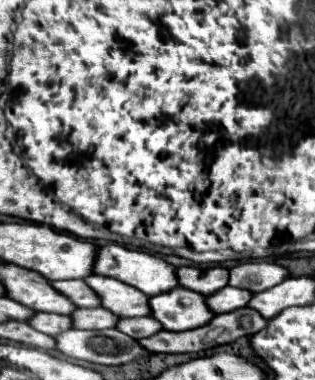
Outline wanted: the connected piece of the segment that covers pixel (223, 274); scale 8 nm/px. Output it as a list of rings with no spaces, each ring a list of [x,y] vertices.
[[[178,268],[176,270],[178,284],[182,288],[200,292],[204,296],[210,296],[210,292],[218,292],[228,284],[228,270],[226,268],[210,268],[210,270],[200,270],[200,268]]]

